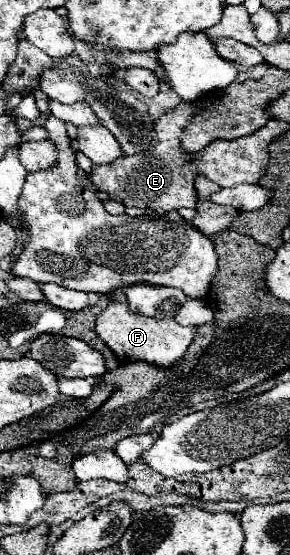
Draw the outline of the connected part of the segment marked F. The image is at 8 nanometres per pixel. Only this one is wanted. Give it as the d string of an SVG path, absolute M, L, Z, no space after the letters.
M112 301L96 319L96 333L100 335L100 339L114 351L114 355L118 357L120 363L132 363L132 361L146 361L146 363L154 363L160 367L172 367L174 363L178 363L188 345L194 339L194 327L182 327L178 325L174 319L170 321L156 321L152 317L142 317L142 315L134 315L128 309L126 301Z

